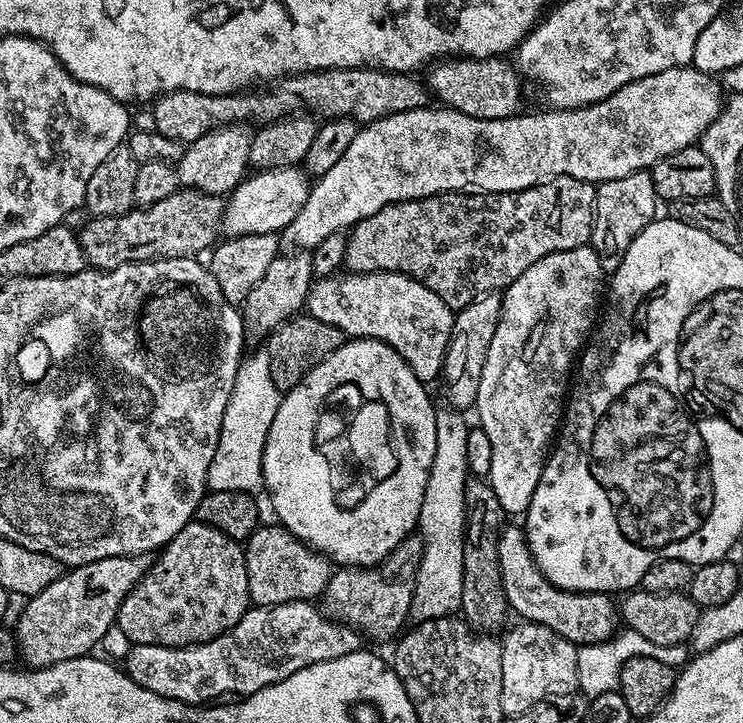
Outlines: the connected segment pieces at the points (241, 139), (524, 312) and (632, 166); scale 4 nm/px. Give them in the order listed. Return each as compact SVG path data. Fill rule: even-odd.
M225 124L210 134L204 134L187 145L180 161L174 165L176 176L185 188L193 188L211 196L227 197L245 179L250 165L252 132L239 124Z
M591 246L575 248L574 250L562 250L561 252L552 252L546 258L534 262L519 276L509 288L502 292L502 310L498 318L498 330L494 330L494 339L490 341L490 350L486 350L486 366L482 366L482 382L478 382L478 398L474 405L474 412L480 415L478 427L490 438L490 474L486 477L489 484L492 485L494 494L498 494L498 502L502 510L509 517L519 517L527 512L530 506L530 498L534 498L534 490L542 478L542 470L546 463L546 457L550 452L550 445L557 435L558 429L562 423L562 413L566 403L566 393L570 387L570 377L574 372L574 365L578 360L578 353L583 349L586 343L586 334L593 331L594 325L598 320L598 309L602 304L602 288L600 292L600 279L605 279L606 274L600 268L598 254Z
M685 66L662 70L658 74L650 74L646 78L630 82L626 86L622 86L622 90L618 90L610 98L606 98L597 104L589 104L587 108L564 108L540 112L537 116L513 114L505 120L483 120L482 118L470 118L451 106L429 106L418 110L406 110L402 114L390 114L386 118L378 118L357 130L354 134L354 142L350 142L350 146L346 146L346 154L342 154L342 158L338 158L338 163L330 166L330 170L326 170L326 174L319 177L311 185L306 206L302 206L302 210L298 210L298 218L294 218L294 222L290 222L290 226L286 226L283 232L279 233L280 247L288 254L295 253L297 250L314 249L318 246L318 242L330 238L330 234L344 232L351 229L352 225L357 224L359 220L370 218L370 214L378 214L378 210L382 210L382 206L390 206L394 202L402 202L403 200L421 200L427 196L436 196L439 192L462 192L465 190L472 192L521 192L534 187L535 184L555 181L558 176L578 178L588 181L589 184L598 185L605 184L608 180L614 178L626 178L626 174L650 170L662 158L666 158L670 154L678 154L678 150L691 148L699 141L700 135L708 129L710 122L714 122L714 118L718 118L722 107L720 92L722 93L721 81L715 75L700 72L697 68L691 66Z

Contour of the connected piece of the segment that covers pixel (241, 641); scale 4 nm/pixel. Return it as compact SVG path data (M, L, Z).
M307 600L286 602L273 608L252 606L249 607L248 613L232 627L232 631L224 632L210 642L191 644L185 648L132 644L129 647L126 671L130 678L134 678L134 682L138 682L138 686L146 686L146 690L154 690L154 694L162 694L171 700L180 700L183 704L204 706L209 702L219 701L221 697L228 698L233 694L257 692L274 682L282 682L282 678L290 678L290 674L314 662L330 662L330 658L342 658L342 654L361 651L360 633L343 622L337 622L319 607L316 609L316 606L315 603Z

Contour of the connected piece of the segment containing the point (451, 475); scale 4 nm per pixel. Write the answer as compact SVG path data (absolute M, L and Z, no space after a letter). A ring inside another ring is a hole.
M440 406L436 409L434 430L438 443L434 445L434 466L430 466L430 478L426 482L426 494L422 498L418 535L424 543L422 562L416 575L416 593L412 599L411 615L417 621L453 615L460 607L462 598L462 550L464 549L464 523L466 522L466 482L470 479L466 462L466 438L470 427L464 421L463 411Z

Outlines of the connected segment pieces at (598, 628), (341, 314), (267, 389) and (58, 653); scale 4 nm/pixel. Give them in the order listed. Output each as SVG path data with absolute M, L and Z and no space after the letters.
M523 527L501 528L498 538L498 570L502 570L502 590L506 590L509 609L515 615L517 612L521 621L546 626L554 630L554 634L577 646L611 640L621 627L617 601L609 593L562 590L545 578L530 554Z
M357 272L345 277L345 280L340 280L339 275L317 279L308 292L307 315L322 322L330 322L330 326L338 326L338 330L342 330L345 337L381 340L407 362L410 370L414 370L420 380L439 381L444 370L448 343L452 337L453 309L448 308L446 302L442 302L442 298L434 294L434 290L426 287L423 280L404 276L401 272Z
M267 351L251 352L241 359L238 374L234 378L234 390L230 390L230 402L226 402L226 414L222 414L218 450L214 450L214 458L208 471L209 492L264 492L262 454L266 450L266 434L270 434L274 414L278 414L282 394L278 386L274 386L274 378L270 378L270 358Z
M115 556L102 558L98 562L78 564L69 567L58 579L50 582L46 590L36 596L27 597L24 609L20 612L20 621L14 627L16 646L19 659L25 660L28 668L45 668L58 662L66 662L70 658L87 656L92 648L108 631L113 631L116 624L116 615L120 613L122 602L130 594L130 590L144 579L144 575L151 568L153 557L142 556Z

